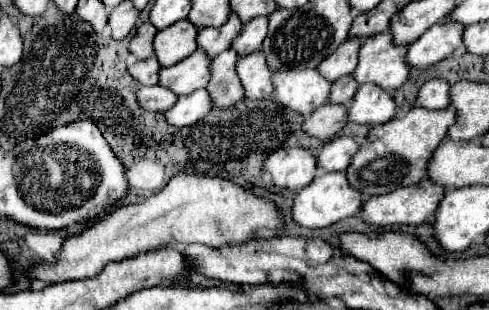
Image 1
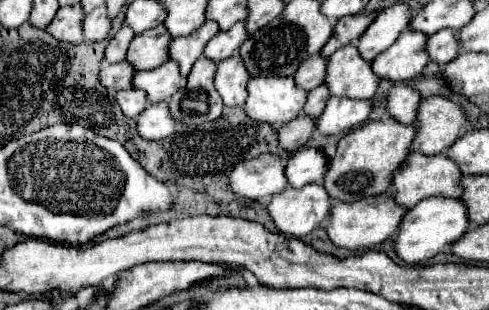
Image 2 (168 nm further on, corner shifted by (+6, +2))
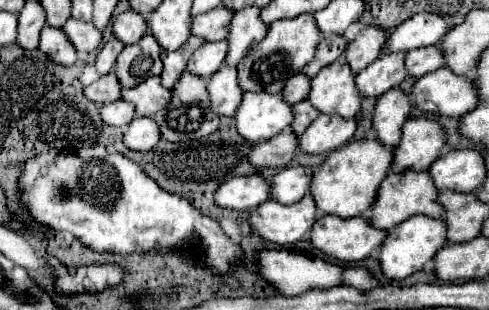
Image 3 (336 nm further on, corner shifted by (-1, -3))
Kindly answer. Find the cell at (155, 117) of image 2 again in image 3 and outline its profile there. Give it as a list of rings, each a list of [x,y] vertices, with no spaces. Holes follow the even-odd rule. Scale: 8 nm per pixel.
[[[136,117],[124,133],[124,143],[134,151],[150,151],[158,141],[160,127],[156,127],[156,121],[152,117]]]

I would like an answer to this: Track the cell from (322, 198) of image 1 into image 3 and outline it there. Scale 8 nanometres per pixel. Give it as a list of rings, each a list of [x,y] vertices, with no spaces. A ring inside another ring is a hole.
[[[306,195],[302,201],[292,205],[282,205],[270,199],[258,207],[258,213],[250,215],[250,223],[266,241],[290,245],[310,235],[312,223],[316,223],[316,211],[318,207],[312,195]]]

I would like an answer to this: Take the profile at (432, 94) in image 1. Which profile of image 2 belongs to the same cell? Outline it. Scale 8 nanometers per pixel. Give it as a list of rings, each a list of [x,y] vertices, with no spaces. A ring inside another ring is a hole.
[[[395,84],[387,94],[387,114],[399,124],[413,124],[421,96],[405,84]]]

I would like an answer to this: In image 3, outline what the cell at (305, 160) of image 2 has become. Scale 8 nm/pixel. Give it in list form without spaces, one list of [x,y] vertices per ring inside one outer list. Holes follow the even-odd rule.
[[[294,165],[282,169],[272,179],[272,197],[284,205],[292,205],[310,191],[310,181],[314,175],[314,167],[310,165]]]

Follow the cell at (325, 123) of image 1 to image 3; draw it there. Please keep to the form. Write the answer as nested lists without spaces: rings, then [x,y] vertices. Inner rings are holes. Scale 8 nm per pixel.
[[[288,129],[264,143],[258,143],[252,149],[250,163],[256,167],[284,167],[284,165],[288,165],[298,149],[296,139],[298,139],[298,135],[292,135],[292,131]]]

